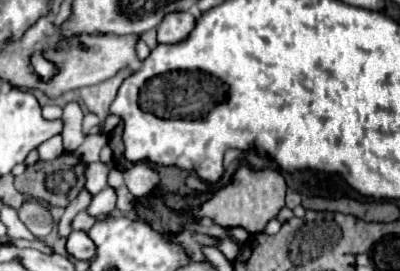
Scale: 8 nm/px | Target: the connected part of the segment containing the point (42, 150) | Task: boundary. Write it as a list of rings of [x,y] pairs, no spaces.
[[[53,136],[51,140],[47,140],[45,144],[39,146],[39,160],[53,160],[63,152],[63,144],[61,144],[61,136]]]

